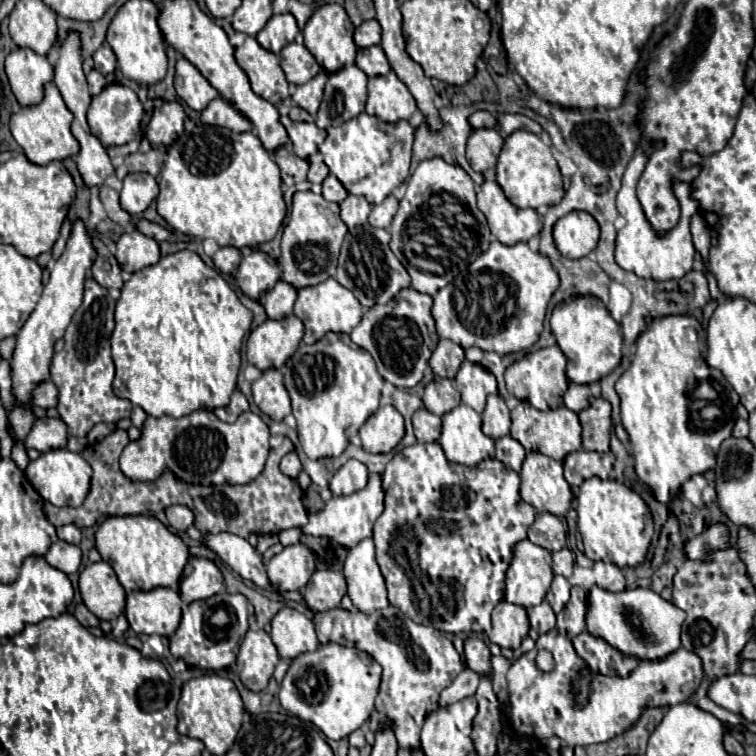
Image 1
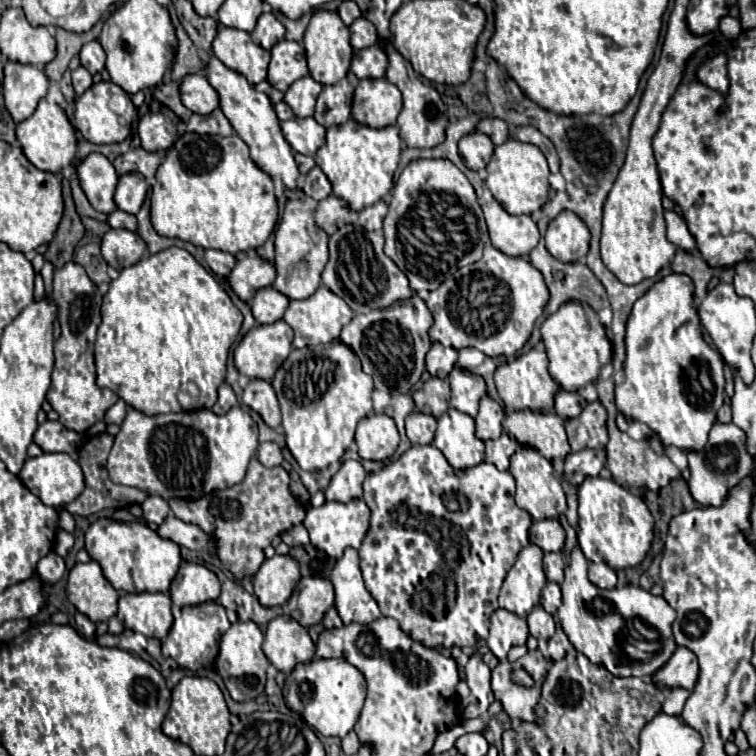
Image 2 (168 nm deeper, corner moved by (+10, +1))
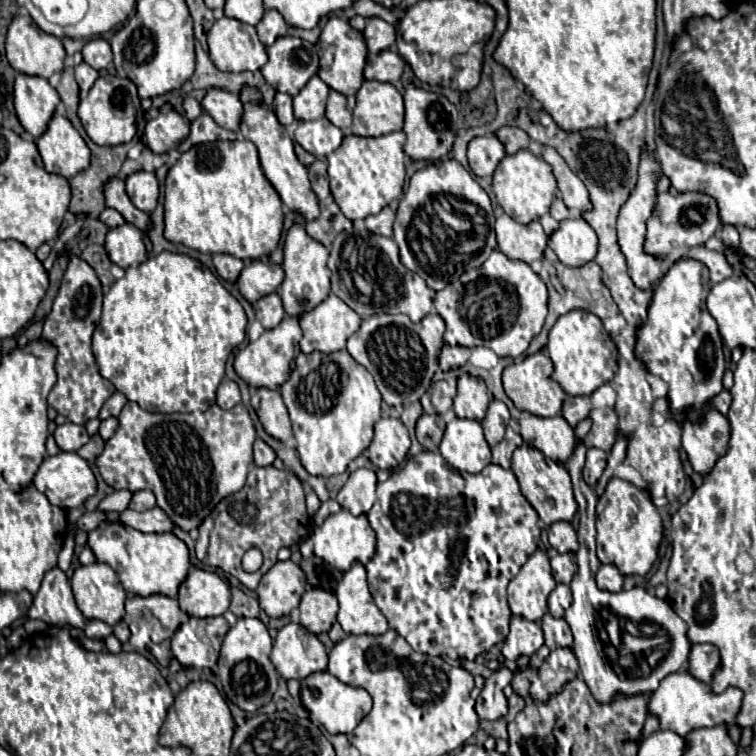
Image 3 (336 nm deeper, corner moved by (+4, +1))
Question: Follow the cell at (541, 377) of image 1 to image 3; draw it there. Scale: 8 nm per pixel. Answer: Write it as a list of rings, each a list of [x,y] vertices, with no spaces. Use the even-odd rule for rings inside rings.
[[[536,352],[532,356],[526,356],[522,362],[512,364],[504,370],[502,382],[506,396],[514,402],[514,406],[520,412],[530,412],[534,416],[558,416],[566,392],[560,388],[556,380],[552,380],[552,372],[554,372],[554,364],[546,352]]]

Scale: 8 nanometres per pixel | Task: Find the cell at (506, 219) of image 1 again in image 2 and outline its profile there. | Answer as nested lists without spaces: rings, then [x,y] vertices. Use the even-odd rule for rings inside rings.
[[[496,200],[482,210],[490,242],[496,250],[514,258],[524,258],[538,244],[540,232],[530,216],[510,216]]]

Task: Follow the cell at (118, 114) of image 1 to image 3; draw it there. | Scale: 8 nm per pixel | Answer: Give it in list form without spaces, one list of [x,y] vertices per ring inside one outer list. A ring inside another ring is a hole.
[[[102,76],[96,80],[96,86],[88,92],[84,100],[80,100],[78,116],[82,120],[82,126],[86,134],[96,142],[96,144],[126,144],[136,136],[136,112],[140,108],[140,98],[136,94],[136,86],[128,78],[118,78],[118,76]]]

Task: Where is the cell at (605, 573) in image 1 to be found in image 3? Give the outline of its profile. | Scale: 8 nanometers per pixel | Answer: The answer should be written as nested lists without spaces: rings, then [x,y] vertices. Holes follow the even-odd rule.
[[[612,564],[600,566],[600,570],[596,574],[596,582],[602,590],[608,590],[608,592],[620,592],[622,590],[622,574]]]

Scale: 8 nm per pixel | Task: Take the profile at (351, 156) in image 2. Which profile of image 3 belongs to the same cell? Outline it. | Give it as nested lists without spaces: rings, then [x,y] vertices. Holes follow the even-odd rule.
[[[402,130],[378,138],[362,138],[352,132],[346,132],[342,144],[332,154],[326,156],[330,190],[336,204],[346,214],[346,218],[356,220],[366,218],[370,214],[378,214],[392,200],[402,196],[406,178],[404,150],[402,150],[404,140],[406,134]]]

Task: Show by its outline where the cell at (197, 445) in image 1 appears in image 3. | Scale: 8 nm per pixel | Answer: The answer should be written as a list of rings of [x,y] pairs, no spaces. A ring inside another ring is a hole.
[[[128,402],[118,416],[118,430],[104,444],[96,466],[114,490],[152,490],[158,508],[182,530],[190,532],[198,528],[220,498],[244,486],[246,474],[254,464],[254,440],[256,428],[244,404],[236,404],[230,410],[214,404],[206,412],[160,414]]]

